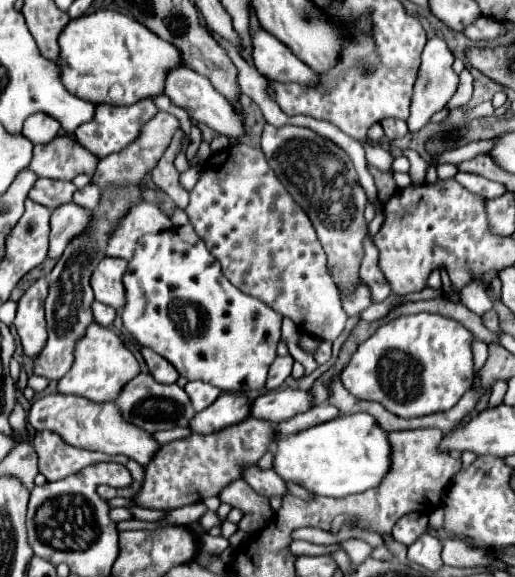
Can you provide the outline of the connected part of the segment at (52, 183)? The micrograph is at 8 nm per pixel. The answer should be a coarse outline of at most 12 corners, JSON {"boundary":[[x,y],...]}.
{"boundary":[[39,178],[29,190],[33,202],[55,210],[71,202],[73,182]]}

